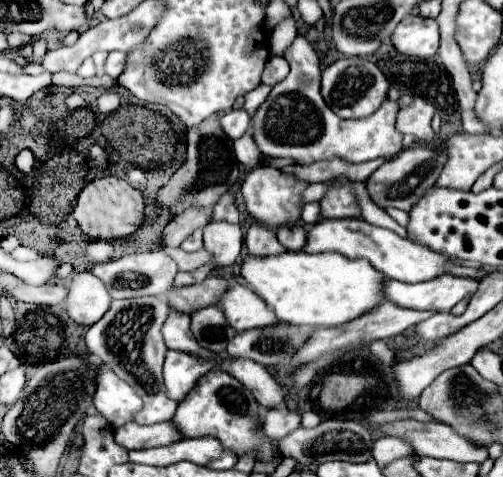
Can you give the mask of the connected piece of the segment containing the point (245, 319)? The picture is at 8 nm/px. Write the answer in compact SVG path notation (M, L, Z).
M232 284L228 292L220 296L218 306L222 308L228 324L236 332L248 328L262 328L278 322L274 312L264 304L264 300L242 284Z

